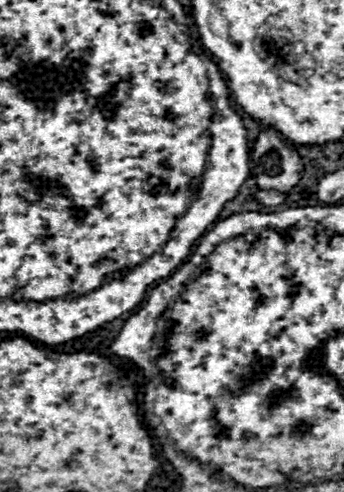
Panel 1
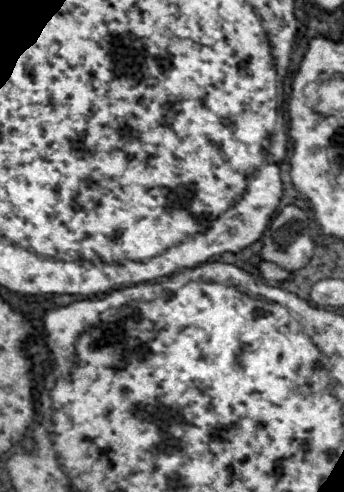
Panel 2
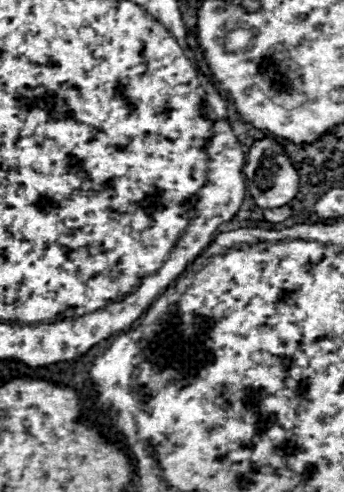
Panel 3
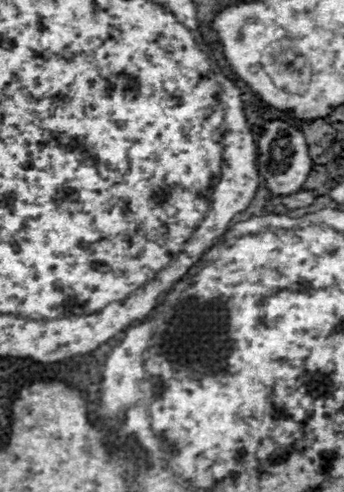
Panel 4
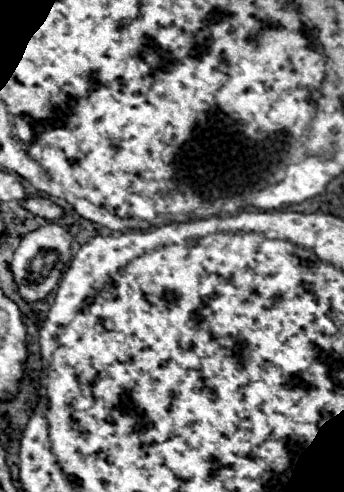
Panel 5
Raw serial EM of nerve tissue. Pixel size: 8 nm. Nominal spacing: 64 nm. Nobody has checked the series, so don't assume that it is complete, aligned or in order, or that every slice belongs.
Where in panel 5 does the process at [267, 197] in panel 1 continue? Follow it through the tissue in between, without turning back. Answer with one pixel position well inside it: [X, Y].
[46, 208]

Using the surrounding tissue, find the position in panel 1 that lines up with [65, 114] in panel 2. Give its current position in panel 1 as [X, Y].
[18, 164]

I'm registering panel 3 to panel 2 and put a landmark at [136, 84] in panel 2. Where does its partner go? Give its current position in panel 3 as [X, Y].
[60, 124]

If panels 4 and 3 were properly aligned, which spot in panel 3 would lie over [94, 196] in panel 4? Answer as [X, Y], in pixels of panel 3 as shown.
[81, 202]

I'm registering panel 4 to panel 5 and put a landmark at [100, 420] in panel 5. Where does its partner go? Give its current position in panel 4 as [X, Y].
[142, 55]

